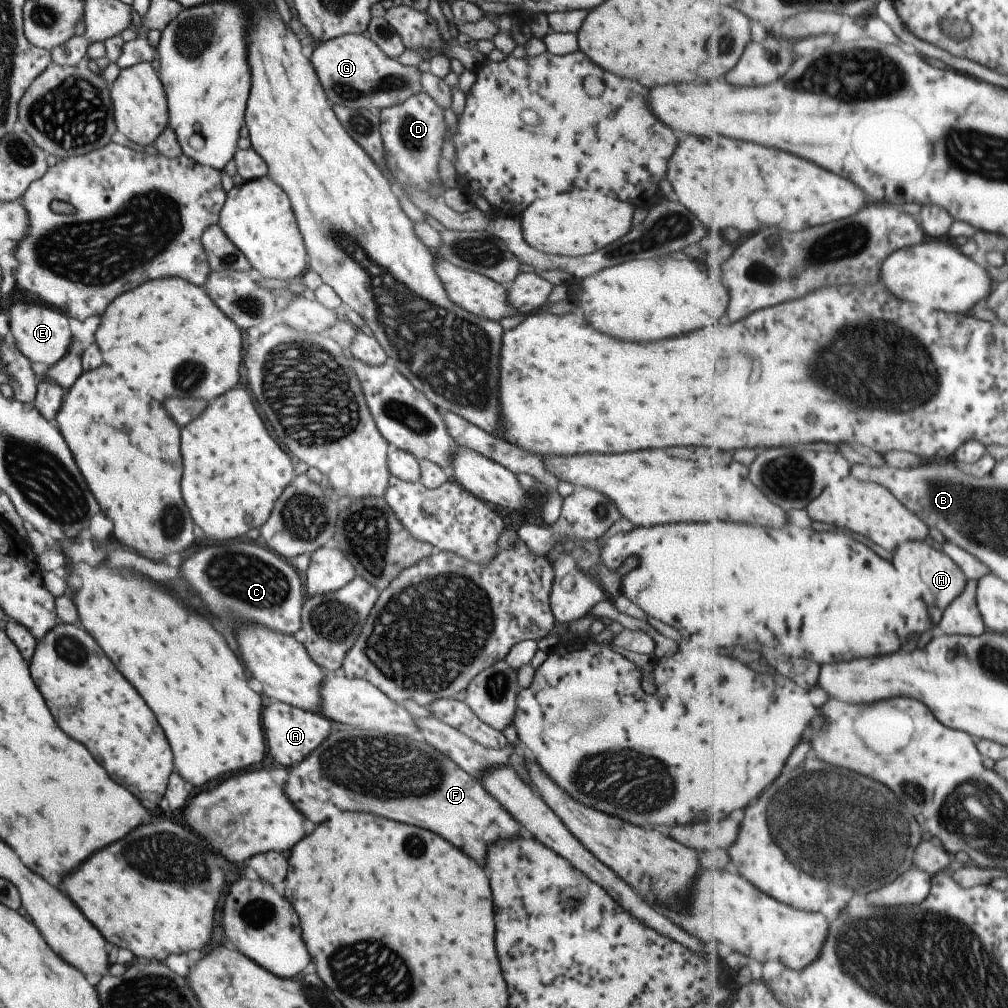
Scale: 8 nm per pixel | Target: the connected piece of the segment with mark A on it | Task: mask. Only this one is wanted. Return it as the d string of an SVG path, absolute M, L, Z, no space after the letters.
M271 700L261 712L261 726L267 742L267 752L281 767L289 768L306 757L330 733L334 723L327 717L312 711L289 706L278 700Z

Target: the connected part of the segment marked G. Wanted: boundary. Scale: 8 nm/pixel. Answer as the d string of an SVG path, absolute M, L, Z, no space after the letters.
M347 33L316 44L309 60L325 96L339 106L379 112L423 90L418 66L401 65L395 58L385 56L370 38L361 33Z

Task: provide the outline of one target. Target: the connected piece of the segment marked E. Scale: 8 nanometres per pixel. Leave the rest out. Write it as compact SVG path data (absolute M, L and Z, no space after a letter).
M19 300L8 306L8 313L8 330L13 336L14 345L30 362L43 362L51 366L67 352L73 336L68 327L68 318L61 311L43 306L41 302Z

